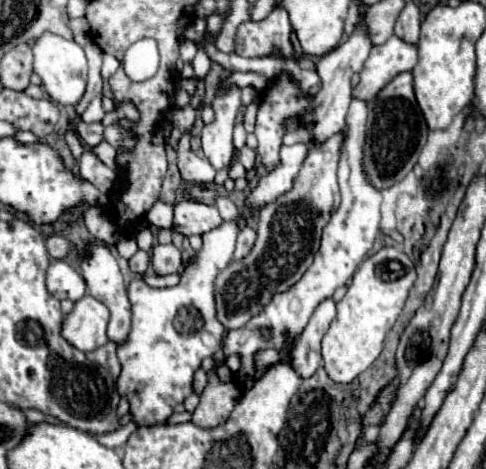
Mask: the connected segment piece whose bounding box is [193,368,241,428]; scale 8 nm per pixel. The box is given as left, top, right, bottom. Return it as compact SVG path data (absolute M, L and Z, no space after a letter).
M217 368L211 370L207 378L209 382L201 394L201 402L193 412L193 424L199 424L201 428L223 424L223 420L227 420L231 408L235 406L237 398L241 396L241 392L235 386L219 380Z

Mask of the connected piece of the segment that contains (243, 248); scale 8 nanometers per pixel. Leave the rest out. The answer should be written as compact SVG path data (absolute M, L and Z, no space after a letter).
M245 226L243 232L237 236L237 248L235 248L235 256L233 256L233 258L235 258L235 260L245 258L245 256L251 252L253 244L255 244L255 232L253 232L249 226Z

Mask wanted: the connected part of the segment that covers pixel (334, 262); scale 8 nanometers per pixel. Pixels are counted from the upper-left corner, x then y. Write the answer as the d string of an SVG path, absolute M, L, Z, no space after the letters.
M355 98L349 108L349 120L343 128L343 142L341 142L341 154L339 154L339 186L341 186L341 206L331 216L329 224L323 228L321 236L321 248L315 254L313 264L307 268L303 278L291 286L287 292L279 292L271 298L263 310L253 316L245 326L237 330L229 330L223 340L223 352L225 354L241 354L241 370L235 374L235 380L243 388L253 386L253 354L259 348L283 348L285 330L291 338L299 336L303 328L307 326L313 310L317 304L333 292L347 284L351 276L355 274L357 266L363 262L367 252L373 248L373 240L379 234L379 220L381 220L381 192L371 188L367 184L367 178L363 176L361 168L361 156L363 156L363 140L365 140L365 120L367 120L367 102Z

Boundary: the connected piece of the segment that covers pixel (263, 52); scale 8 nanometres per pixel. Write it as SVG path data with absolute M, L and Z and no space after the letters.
M275 8L265 20L261 22L243 22L237 30L237 54L239 56L269 56L273 50L279 50L285 58L293 56L293 46L289 40L291 24L287 12L283 8Z

